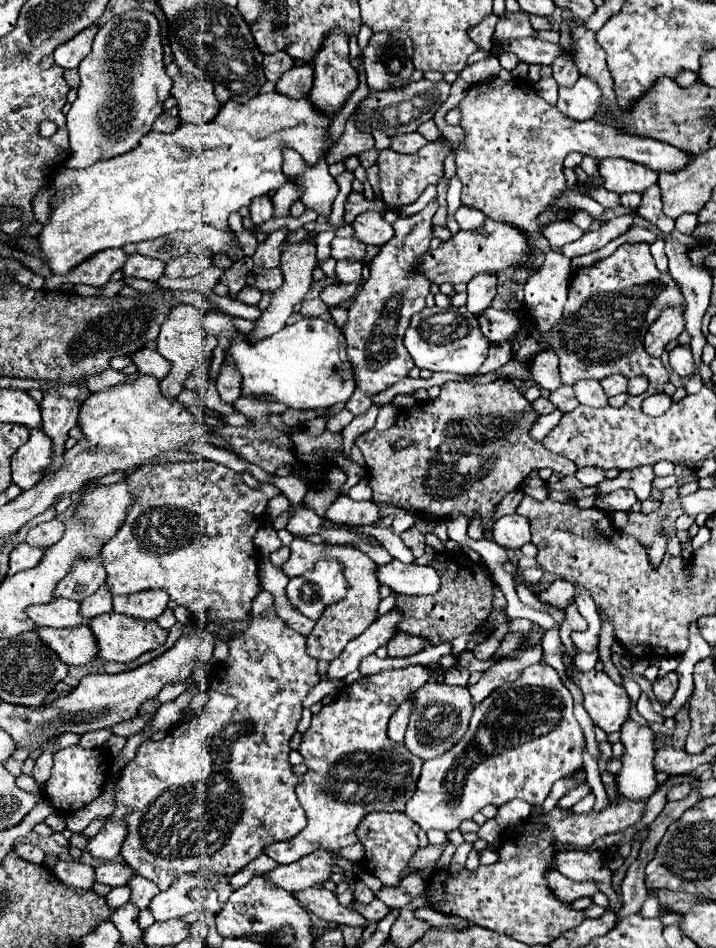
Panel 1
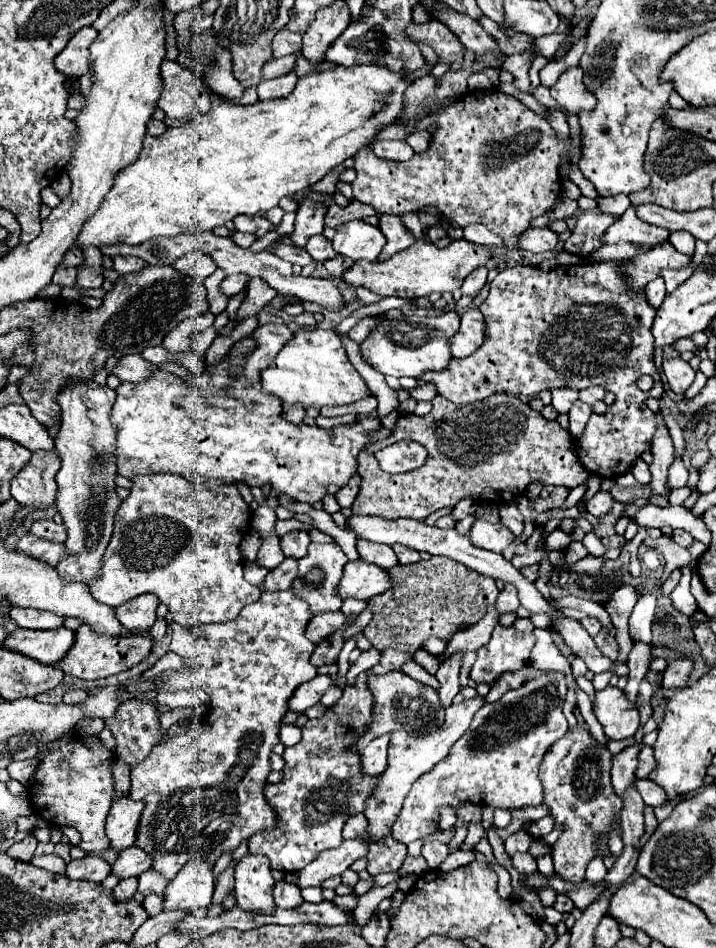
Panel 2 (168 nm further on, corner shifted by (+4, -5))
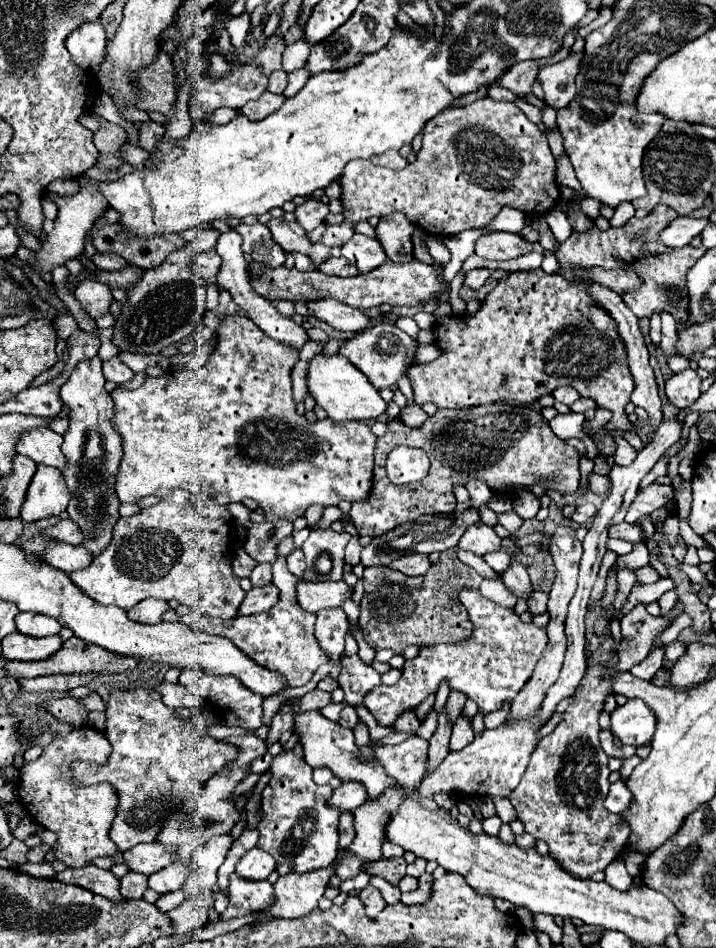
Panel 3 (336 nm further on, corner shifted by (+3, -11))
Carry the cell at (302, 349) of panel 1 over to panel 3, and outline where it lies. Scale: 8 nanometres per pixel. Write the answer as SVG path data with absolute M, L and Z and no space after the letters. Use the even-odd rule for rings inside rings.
M319 352L309 362L307 392L309 392L309 396L313 396L315 404L321 406L329 414L329 418L335 422L371 420L371 418L377 418L379 414L383 414L387 408L385 400L369 384L369 380L365 380L365 376L361 376L361 372L357 372L357 368L353 368L353 364L349 364L349 360L345 360L345 356L341 356L341 354L325 356L323 352Z

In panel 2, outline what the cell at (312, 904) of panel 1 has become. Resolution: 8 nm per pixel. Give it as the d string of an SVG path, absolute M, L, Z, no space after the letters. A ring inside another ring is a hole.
M276 882L274 886L274 902L278 908L296 908L304 900L300 896L298 886L292 886L288 882Z

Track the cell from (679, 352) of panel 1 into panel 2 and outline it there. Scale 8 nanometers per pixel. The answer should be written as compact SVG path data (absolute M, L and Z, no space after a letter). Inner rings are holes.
M672 358L672 360L664 360L664 374L668 378L670 390L674 394L684 394L690 388L690 384L694 382L696 372L682 358Z

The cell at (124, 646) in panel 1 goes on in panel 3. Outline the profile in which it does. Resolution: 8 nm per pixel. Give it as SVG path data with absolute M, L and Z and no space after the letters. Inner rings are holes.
M69 638L59 652L49 656L49 660L37 660L37 662L11 662L3 660L7 674L11 678L35 678L35 676L47 676L47 674L117 674L133 670L139 662L131 656L117 656L115 652L109 652L95 644L85 644L81 638Z

